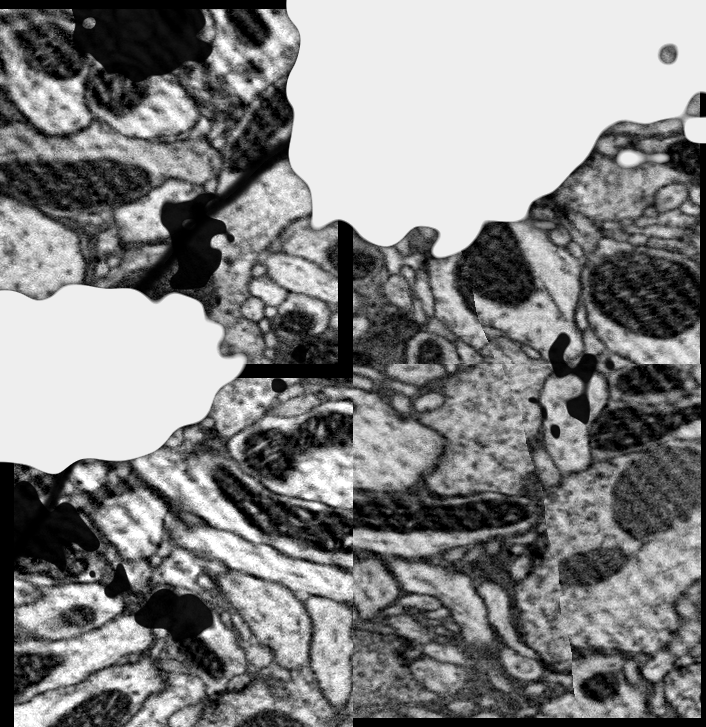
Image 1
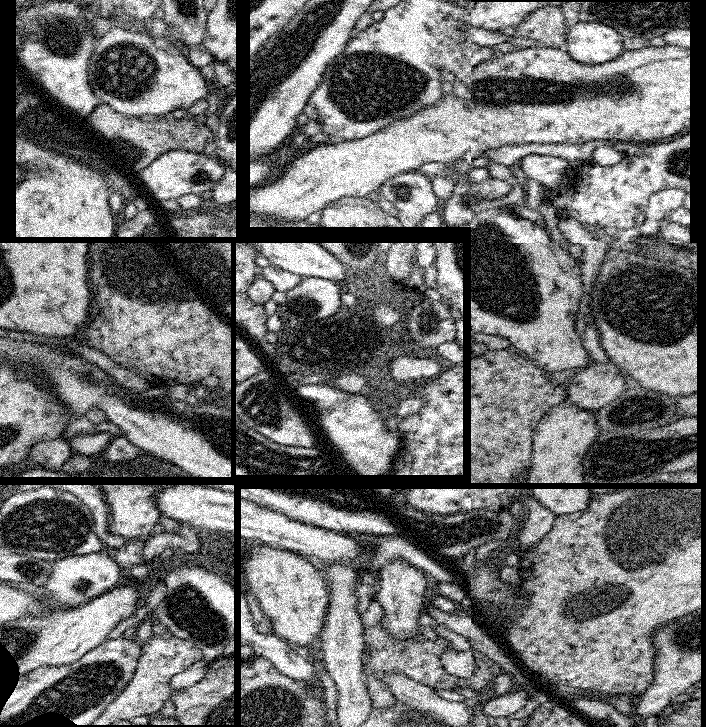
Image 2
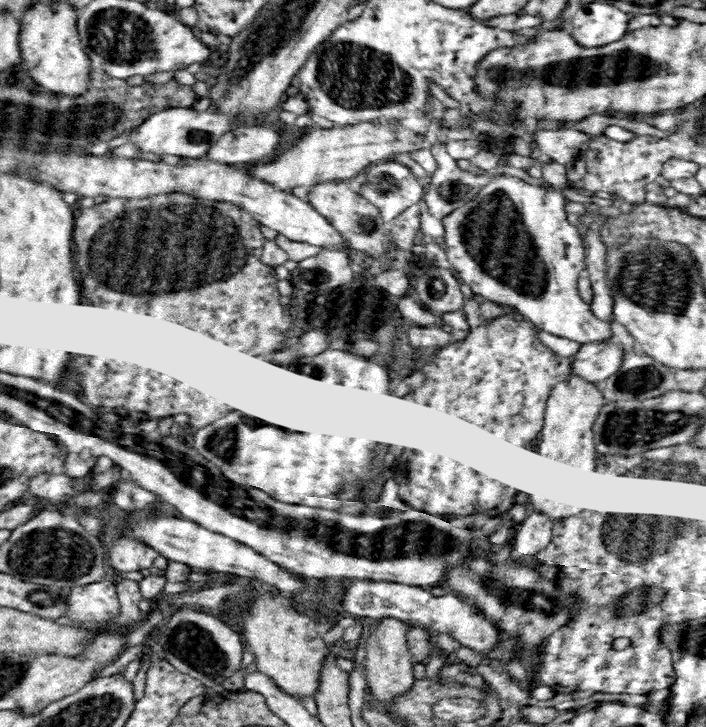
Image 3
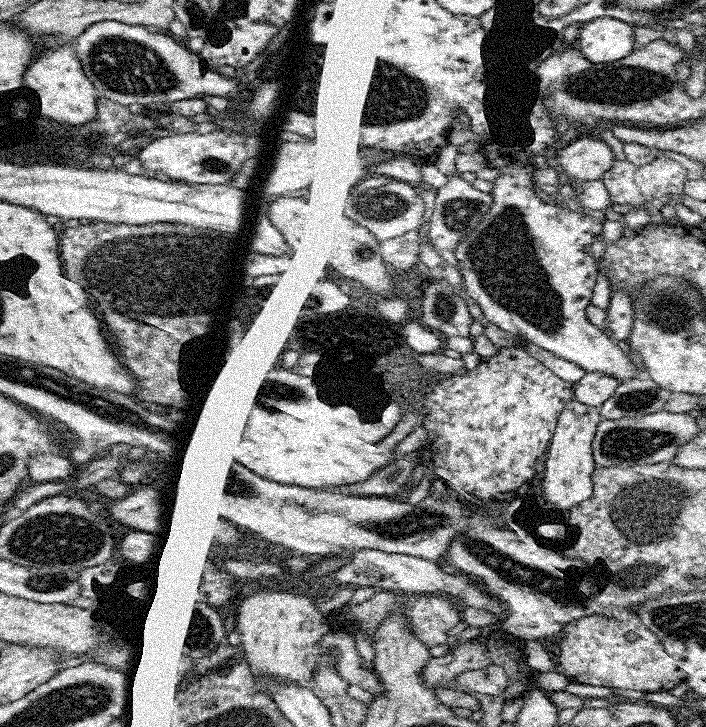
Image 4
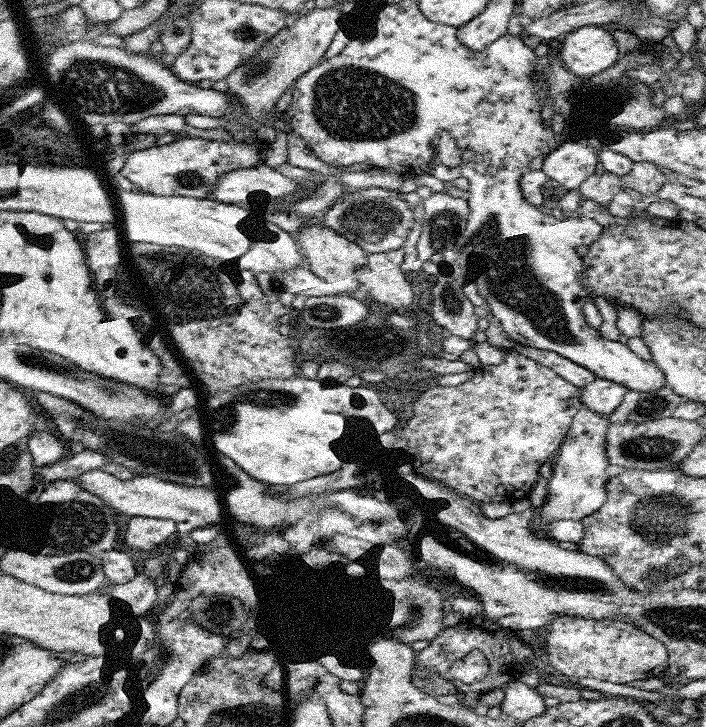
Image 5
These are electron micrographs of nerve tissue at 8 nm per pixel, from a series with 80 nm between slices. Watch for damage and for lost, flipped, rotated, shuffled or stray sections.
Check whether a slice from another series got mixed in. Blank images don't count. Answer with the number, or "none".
none

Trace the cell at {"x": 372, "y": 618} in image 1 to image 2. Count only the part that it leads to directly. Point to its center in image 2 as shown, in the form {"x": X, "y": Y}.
{"x": 401, "y": 592}

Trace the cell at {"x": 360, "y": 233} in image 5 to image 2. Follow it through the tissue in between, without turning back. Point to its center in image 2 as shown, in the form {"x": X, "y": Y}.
{"x": 411, "y": 192}

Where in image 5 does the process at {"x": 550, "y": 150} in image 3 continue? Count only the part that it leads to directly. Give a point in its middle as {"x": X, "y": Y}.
{"x": 571, "y": 164}

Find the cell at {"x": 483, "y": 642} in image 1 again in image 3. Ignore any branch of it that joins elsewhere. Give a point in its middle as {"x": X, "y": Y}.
{"x": 446, "y": 614}

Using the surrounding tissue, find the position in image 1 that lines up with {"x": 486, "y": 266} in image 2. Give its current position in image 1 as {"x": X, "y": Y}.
{"x": 479, "y": 255}

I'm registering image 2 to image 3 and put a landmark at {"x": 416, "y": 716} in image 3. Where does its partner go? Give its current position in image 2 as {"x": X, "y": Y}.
{"x": 427, "y": 669}

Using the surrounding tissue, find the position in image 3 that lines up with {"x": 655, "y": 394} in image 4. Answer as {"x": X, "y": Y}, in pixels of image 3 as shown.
{"x": 654, "y": 374}

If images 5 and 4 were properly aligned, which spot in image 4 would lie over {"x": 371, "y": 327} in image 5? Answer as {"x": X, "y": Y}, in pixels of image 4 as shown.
{"x": 360, "y": 319}

